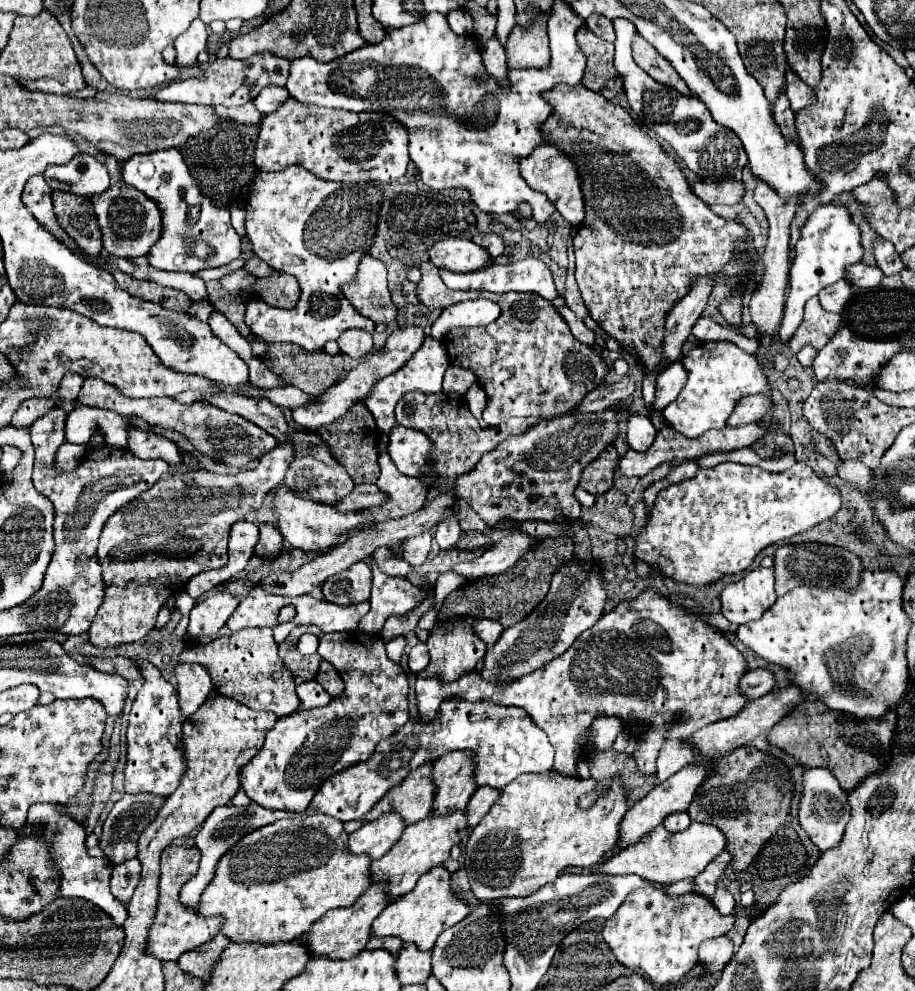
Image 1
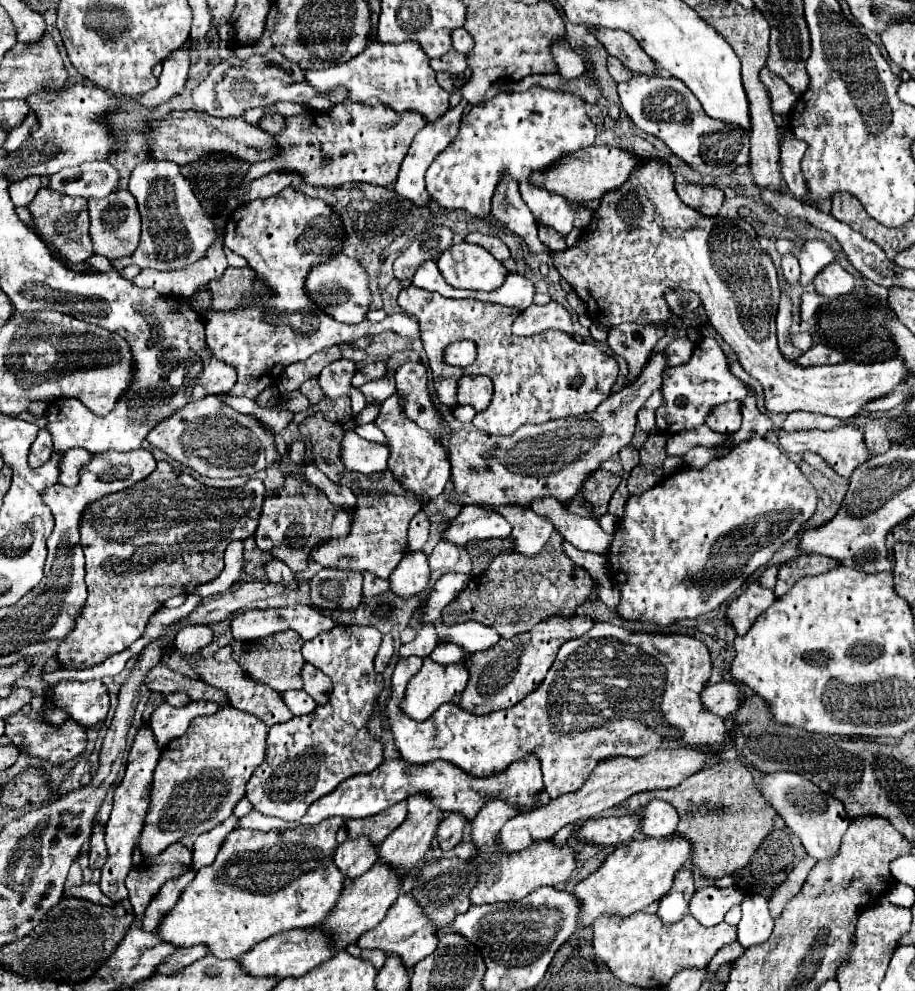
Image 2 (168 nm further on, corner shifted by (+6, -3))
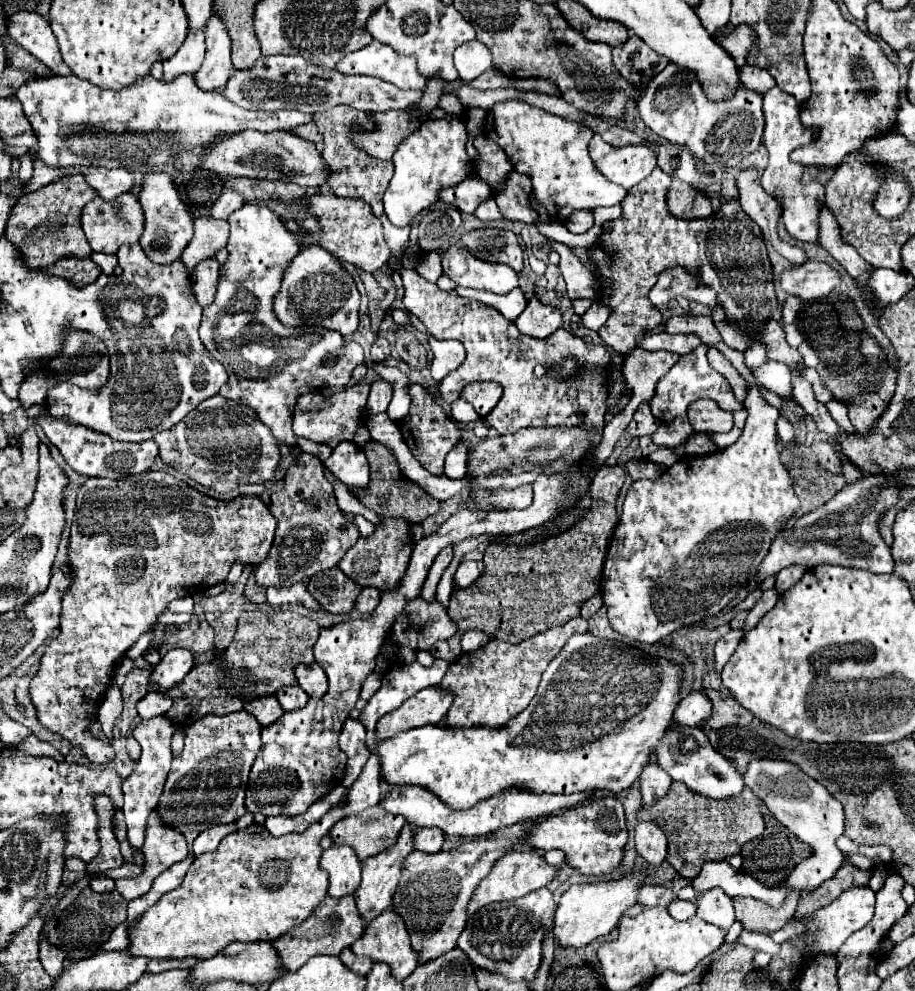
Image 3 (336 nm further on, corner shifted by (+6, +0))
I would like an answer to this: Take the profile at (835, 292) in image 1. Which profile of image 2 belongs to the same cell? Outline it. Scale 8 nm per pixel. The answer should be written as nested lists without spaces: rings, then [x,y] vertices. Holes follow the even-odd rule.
[[[807,289],[801,297],[801,319],[809,321],[821,305],[821,295],[815,289]]]

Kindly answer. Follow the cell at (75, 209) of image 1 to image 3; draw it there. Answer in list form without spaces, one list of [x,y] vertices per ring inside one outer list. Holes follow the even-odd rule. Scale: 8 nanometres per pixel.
[[[83,174],[65,176],[49,186],[29,192],[13,206],[5,228],[5,238],[21,250],[23,262],[33,270],[55,264],[65,256],[87,258],[91,254],[91,246],[81,228],[81,210],[95,196],[97,192],[85,182]]]

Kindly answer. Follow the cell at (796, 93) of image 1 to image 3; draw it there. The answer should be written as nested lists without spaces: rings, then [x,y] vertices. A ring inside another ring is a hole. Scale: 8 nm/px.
[[[745,64],[745,66],[739,68],[739,82],[745,88],[757,90],[759,94],[765,94],[765,90],[769,90],[769,88],[775,86],[775,80],[773,80],[773,76],[767,74],[767,70],[757,68],[757,66],[749,66],[749,64]]]

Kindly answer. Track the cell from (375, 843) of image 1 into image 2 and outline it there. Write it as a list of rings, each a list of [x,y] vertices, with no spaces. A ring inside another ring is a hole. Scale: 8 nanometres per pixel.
[[[369,837],[345,839],[337,847],[333,861],[349,879],[355,879],[377,863],[377,845]]]

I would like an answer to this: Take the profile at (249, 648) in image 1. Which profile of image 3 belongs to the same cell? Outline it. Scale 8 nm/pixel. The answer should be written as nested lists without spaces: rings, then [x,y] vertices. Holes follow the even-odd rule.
[[[265,696],[265,698],[255,698],[253,702],[249,702],[247,712],[253,714],[261,726],[269,726],[277,718],[281,718],[285,710],[279,706],[275,696]]]

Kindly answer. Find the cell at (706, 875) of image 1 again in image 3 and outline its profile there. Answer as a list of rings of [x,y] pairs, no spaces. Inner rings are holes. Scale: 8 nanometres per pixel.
[[[647,884],[637,894],[637,904],[641,906],[669,906],[669,902],[675,898],[675,894],[669,888]]]

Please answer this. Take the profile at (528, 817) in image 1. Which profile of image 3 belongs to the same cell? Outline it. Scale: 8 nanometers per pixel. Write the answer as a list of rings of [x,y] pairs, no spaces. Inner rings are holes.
[[[511,852],[503,858],[499,858],[493,866],[493,870],[481,880],[481,884],[477,886],[473,898],[469,900],[469,906],[467,906],[467,916],[471,916],[473,912],[477,912],[481,906],[485,904],[491,904],[491,902],[503,902],[503,900],[517,900],[525,894],[529,894],[531,890],[537,890],[537,888],[543,888],[547,886],[549,882],[553,882],[559,874],[559,868],[557,866],[549,866],[541,854],[537,852]]]

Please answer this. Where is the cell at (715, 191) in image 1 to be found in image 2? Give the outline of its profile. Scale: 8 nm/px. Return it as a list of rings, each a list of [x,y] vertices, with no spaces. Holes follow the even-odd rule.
[[[677,183],[677,195],[681,201],[699,213],[713,217],[725,201],[725,193],[715,185],[695,185],[695,183]]]

